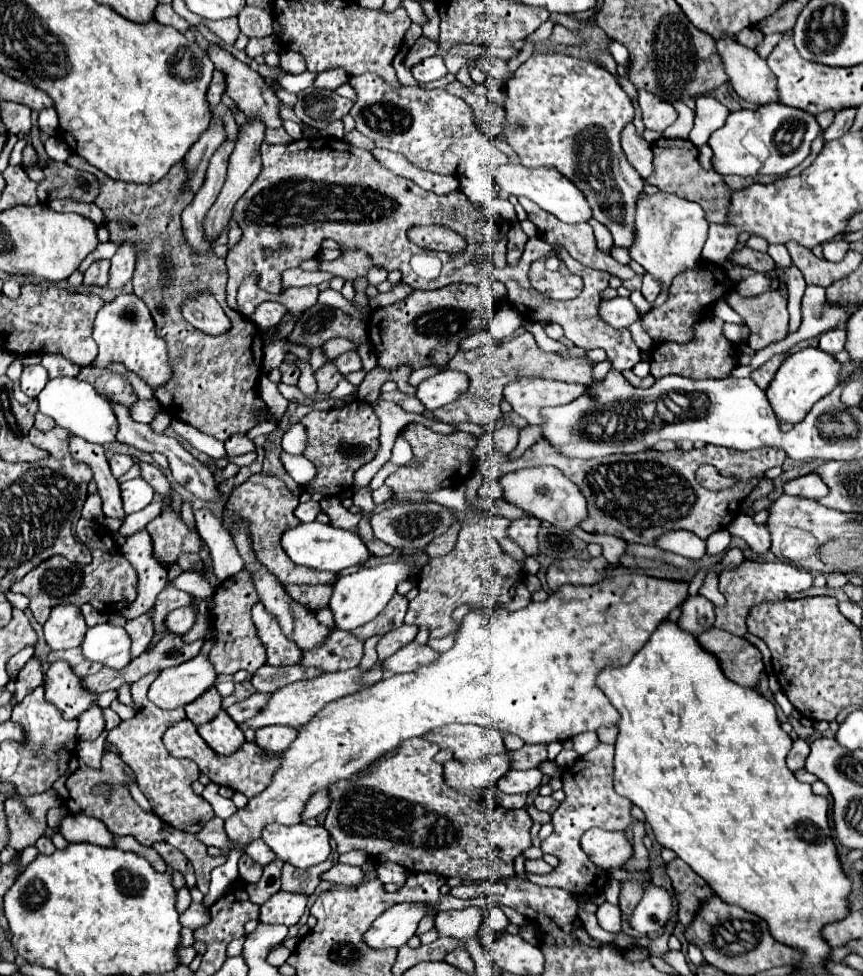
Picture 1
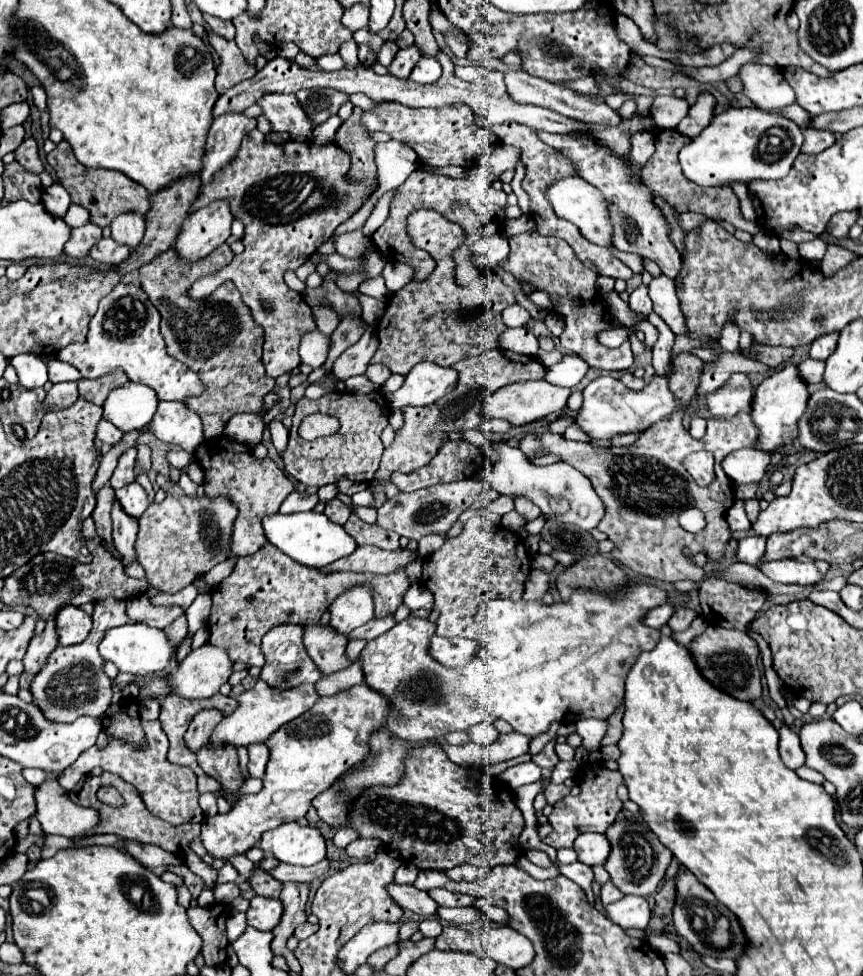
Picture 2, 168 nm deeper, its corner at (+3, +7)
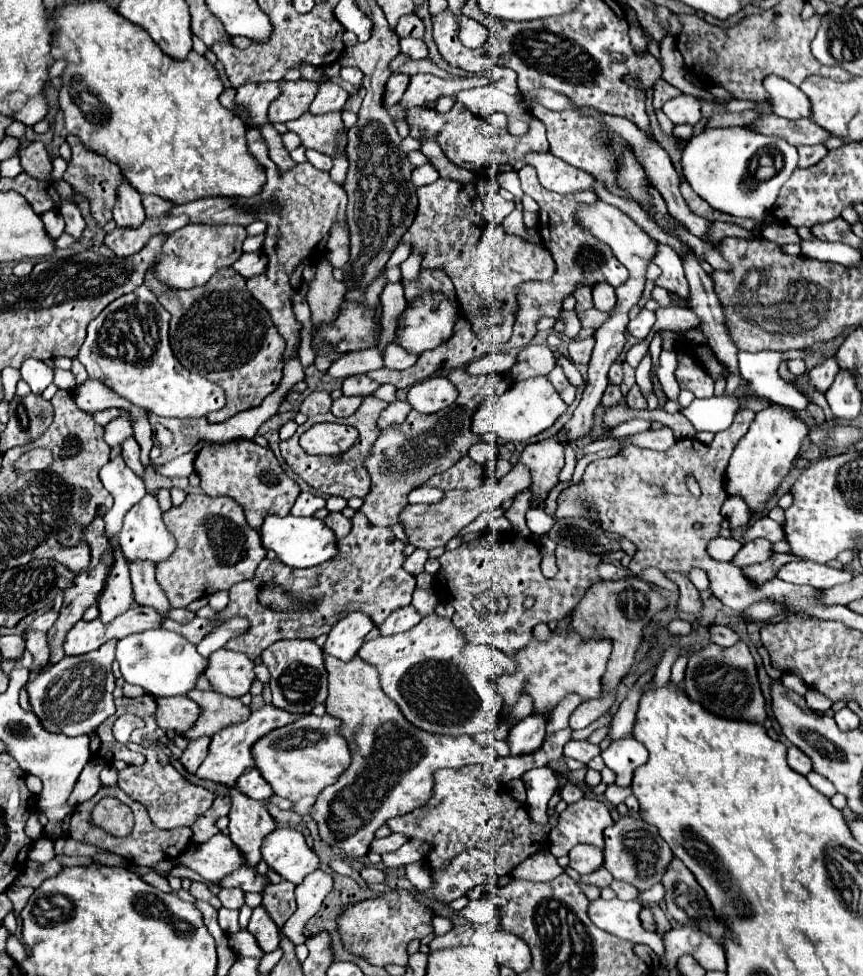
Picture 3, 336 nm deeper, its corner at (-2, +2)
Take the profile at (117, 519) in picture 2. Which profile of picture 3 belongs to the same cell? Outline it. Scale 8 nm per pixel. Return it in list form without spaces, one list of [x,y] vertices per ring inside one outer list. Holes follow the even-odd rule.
[[[131,563],[131,583],[135,591],[135,603],[153,607],[161,617],[167,617],[171,603],[155,579],[155,567],[151,563]]]

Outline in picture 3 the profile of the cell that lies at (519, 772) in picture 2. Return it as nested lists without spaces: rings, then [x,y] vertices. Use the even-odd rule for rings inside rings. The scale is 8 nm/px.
[[[551,767],[531,769],[523,775],[523,783],[527,789],[527,811],[531,818],[545,825],[549,821],[547,803],[553,797],[553,793],[559,789],[559,777]]]

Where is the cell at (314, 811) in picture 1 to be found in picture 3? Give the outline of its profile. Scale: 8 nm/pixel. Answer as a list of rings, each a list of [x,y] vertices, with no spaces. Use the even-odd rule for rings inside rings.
[[[427,615],[417,623],[413,629],[397,635],[383,637],[379,635],[373,641],[367,641],[359,657],[373,665],[381,675],[383,691],[397,701],[403,715],[417,727],[423,727],[423,731],[439,733],[439,735],[475,735],[489,729],[495,729],[501,723],[503,717],[503,699],[495,687],[495,681],[467,681],[465,675],[459,671],[457,661],[459,655],[463,655],[467,647],[467,639],[461,629],[457,629],[451,619],[439,617],[439,615]]]

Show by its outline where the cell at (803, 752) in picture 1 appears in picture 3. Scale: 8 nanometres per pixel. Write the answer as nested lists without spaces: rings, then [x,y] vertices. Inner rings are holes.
[[[789,747],[787,751],[787,763],[793,771],[801,773],[801,775],[807,775],[813,767],[811,767],[811,761],[803,755],[803,751],[799,751],[797,747]]]

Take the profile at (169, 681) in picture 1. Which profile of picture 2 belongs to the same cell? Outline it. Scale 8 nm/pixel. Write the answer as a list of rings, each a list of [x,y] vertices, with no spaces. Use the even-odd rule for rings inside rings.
[[[204,644],[192,650],[176,670],[166,676],[170,694],[180,698],[208,698],[218,694],[218,688],[228,682],[232,662],[222,648]]]

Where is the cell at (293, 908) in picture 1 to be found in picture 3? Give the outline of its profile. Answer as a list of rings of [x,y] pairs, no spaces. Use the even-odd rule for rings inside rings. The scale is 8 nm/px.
[[[261,905],[253,909],[247,931],[255,935],[263,953],[271,953],[279,947],[279,927],[273,923],[273,919],[267,915],[267,911]]]

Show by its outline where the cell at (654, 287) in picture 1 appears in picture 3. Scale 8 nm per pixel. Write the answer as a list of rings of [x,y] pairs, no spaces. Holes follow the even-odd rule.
[[[641,309],[641,313],[629,321],[627,325],[627,333],[633,335],[635,339],[643,341],[649,333],[651,333],[651,327],[655,323],[655,313],[653,311],[647,311],[647,309]]]

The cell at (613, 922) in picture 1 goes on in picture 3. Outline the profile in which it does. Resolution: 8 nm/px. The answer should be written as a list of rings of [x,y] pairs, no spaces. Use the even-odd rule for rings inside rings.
[[[613,881],[613,883],[611,883],[611,889],[613,889],[613,891],[617,893],[617,897],[623,899],[623,901],[633,901],[633,899],[639,897],[639,891],[637,891],[633,885],[625,883],[625,881]]]

